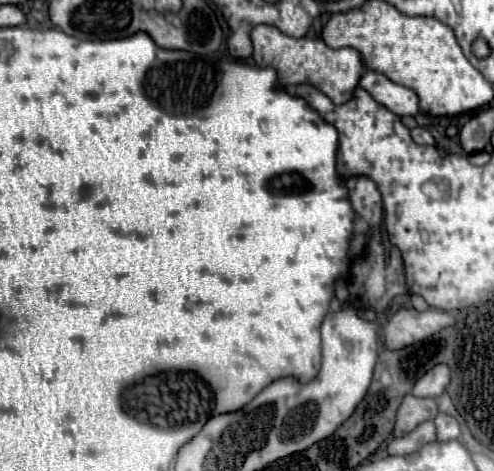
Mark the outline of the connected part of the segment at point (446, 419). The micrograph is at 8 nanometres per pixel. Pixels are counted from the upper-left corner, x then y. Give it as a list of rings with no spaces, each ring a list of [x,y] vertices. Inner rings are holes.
[[[437,414],[435,426],[437,426],[437,440],[441,440],[441,442],[457,440],[459,434],[461,434],[457,420],[453,416],[449,416],[449,414]]]

